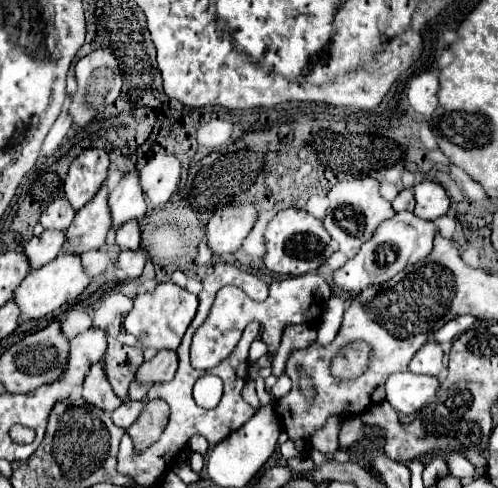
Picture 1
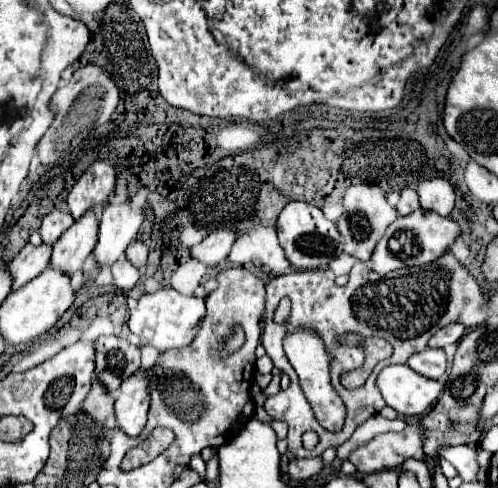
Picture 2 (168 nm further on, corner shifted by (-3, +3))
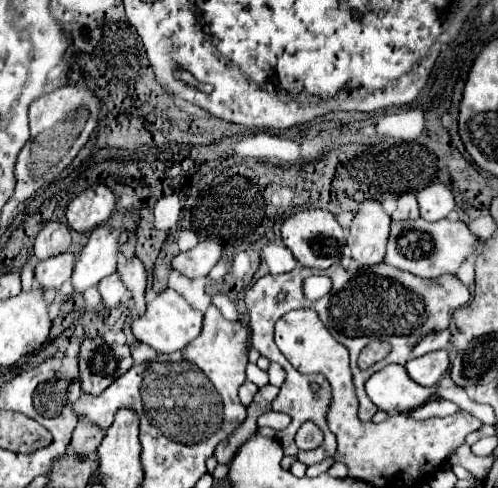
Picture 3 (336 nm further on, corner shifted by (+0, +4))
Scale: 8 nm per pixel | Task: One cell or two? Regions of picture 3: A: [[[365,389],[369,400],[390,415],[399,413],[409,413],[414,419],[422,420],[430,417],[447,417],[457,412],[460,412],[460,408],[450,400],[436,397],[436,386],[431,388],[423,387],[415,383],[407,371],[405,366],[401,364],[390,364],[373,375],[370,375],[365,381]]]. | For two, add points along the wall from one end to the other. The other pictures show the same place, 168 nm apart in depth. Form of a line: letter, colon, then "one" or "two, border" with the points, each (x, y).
A: two, border (435, 397), (421, 404), (407, 412)

